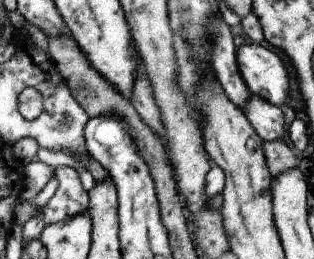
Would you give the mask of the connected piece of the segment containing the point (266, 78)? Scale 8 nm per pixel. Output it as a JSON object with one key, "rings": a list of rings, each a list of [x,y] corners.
{"rings":[[[249,40],[236,50],[238,68],[250,93],[279,107],[285,104],[289,75],[281,57]]]}

